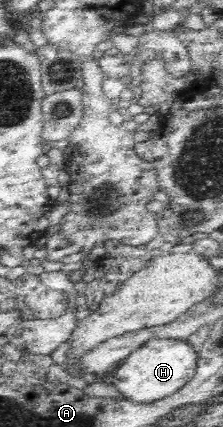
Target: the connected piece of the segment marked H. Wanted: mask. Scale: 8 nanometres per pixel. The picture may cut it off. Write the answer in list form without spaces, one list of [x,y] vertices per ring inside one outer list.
[[[151,337],[136,348],[113,372],[111,384],[119,390],[122,398],[134,401],[152,401],[176,393],[195,376],[198,350],[187,339],[173,337]]]

